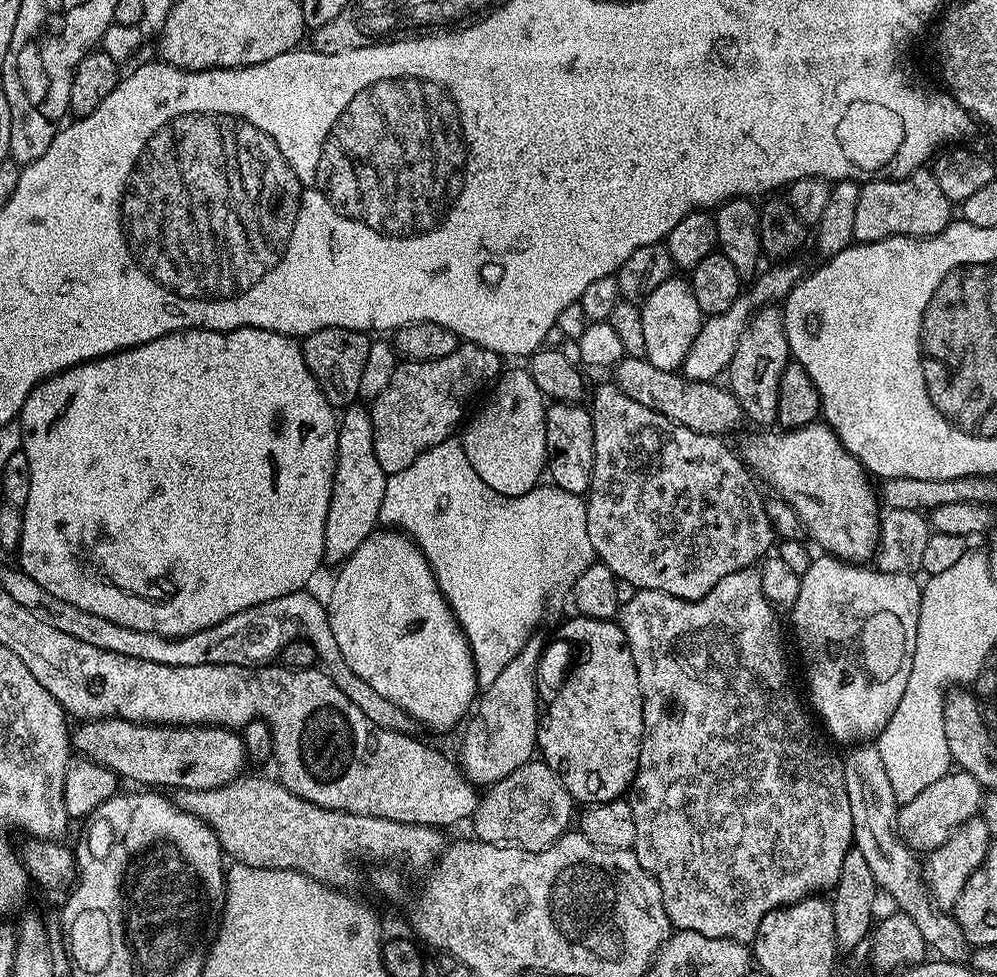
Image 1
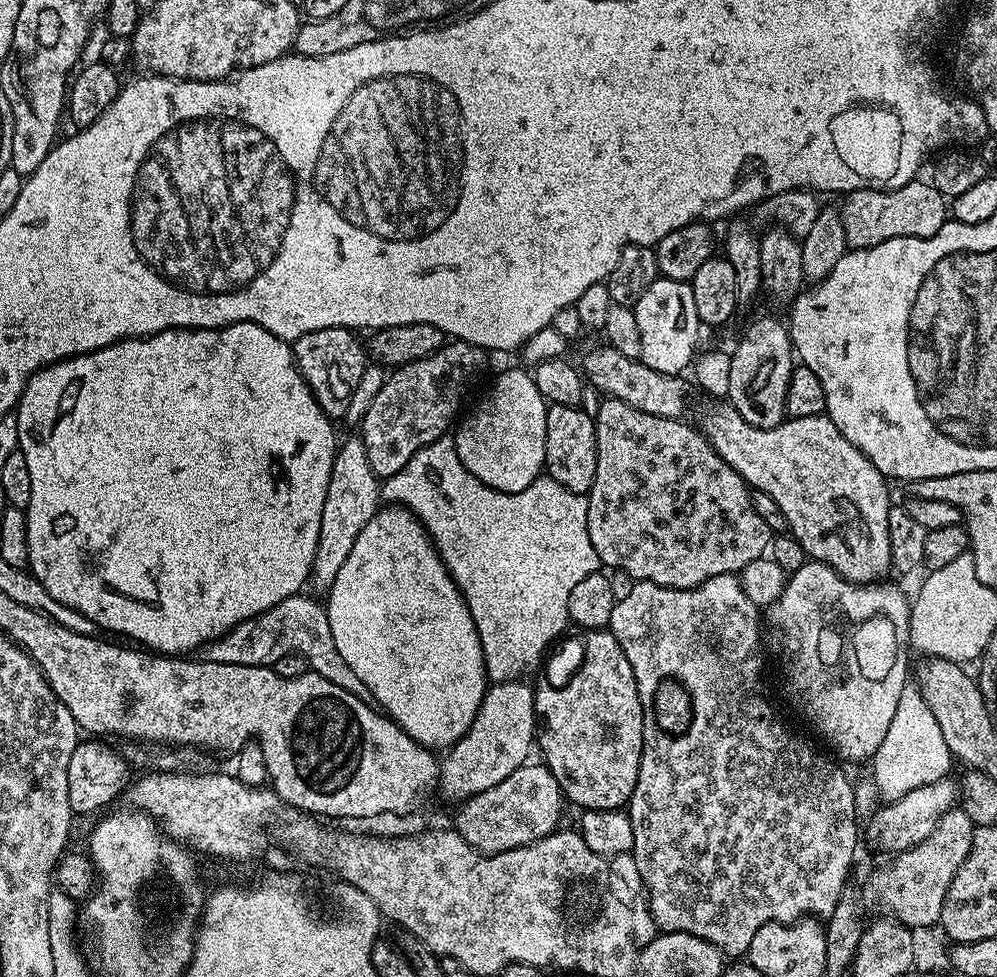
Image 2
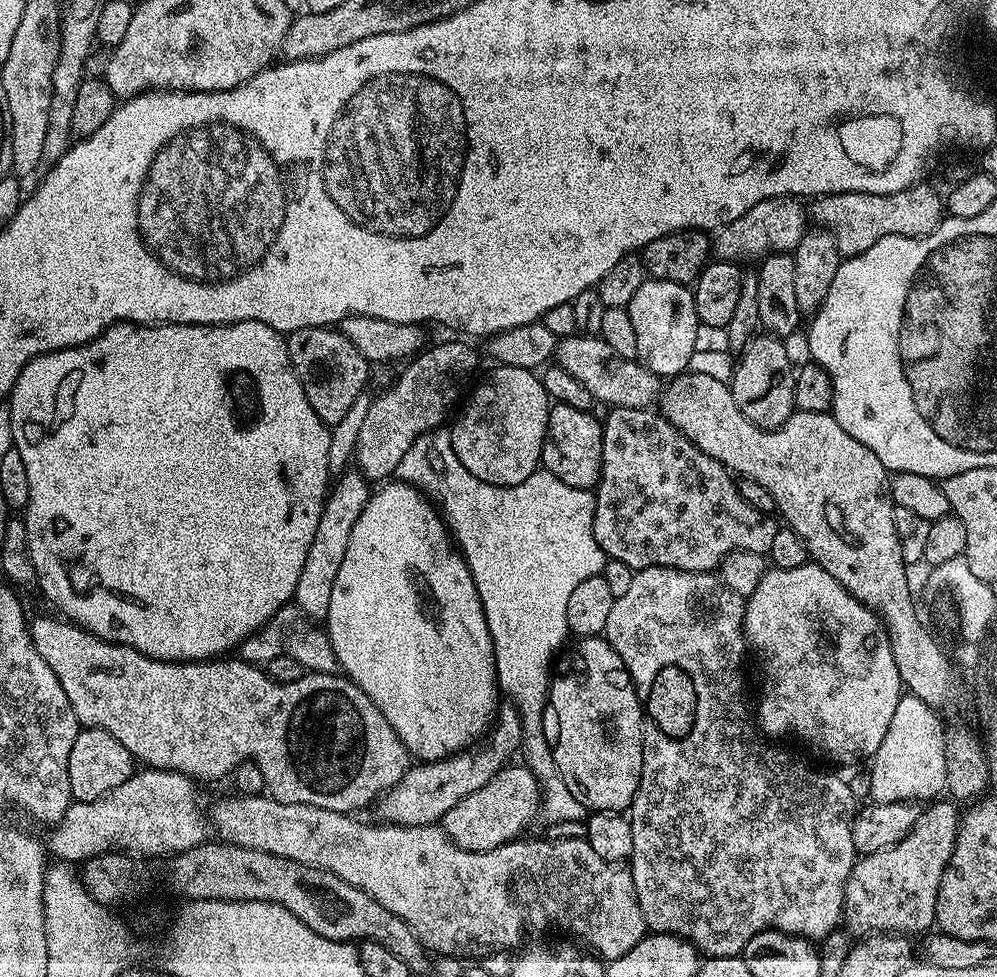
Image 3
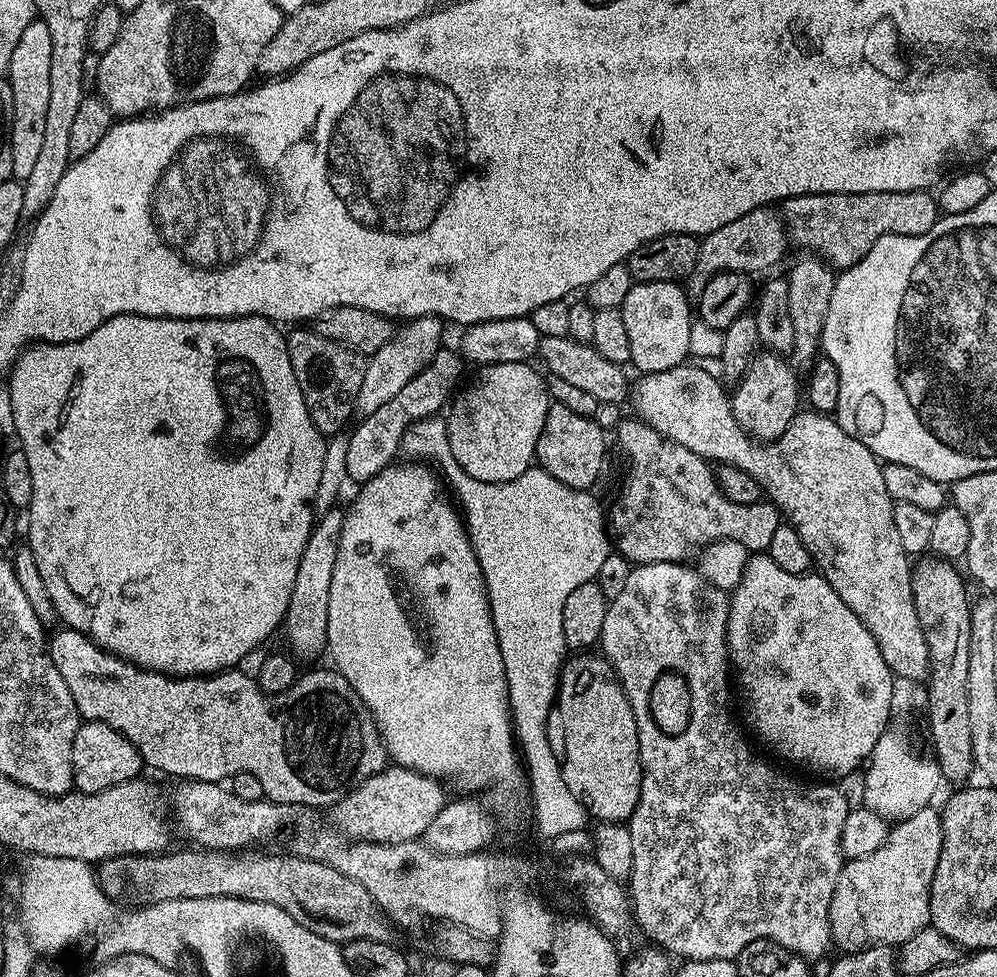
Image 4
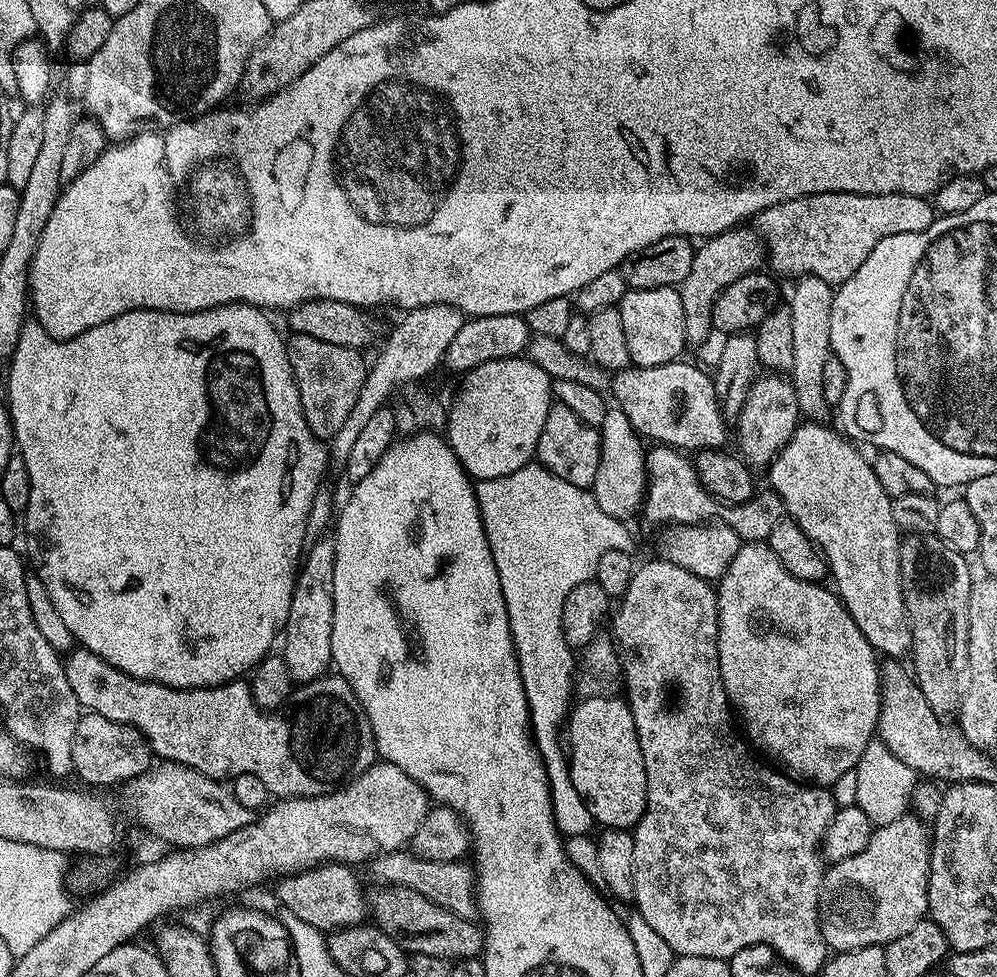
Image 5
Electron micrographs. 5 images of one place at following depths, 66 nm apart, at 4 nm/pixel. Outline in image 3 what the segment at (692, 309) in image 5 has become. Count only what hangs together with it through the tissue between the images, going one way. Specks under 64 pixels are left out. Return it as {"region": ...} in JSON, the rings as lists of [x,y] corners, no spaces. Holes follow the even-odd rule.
{"region":[[[779,196],[766,198],[766,202],[758,202],[758,206],[750,206],[742,218],[734,218],[734,222],[724,225],[714,236],[714,252],[721,260],[759,262],[774,252],[792,254],[801,242],[810,224],[810,216],[799,199],[795,196]]]}

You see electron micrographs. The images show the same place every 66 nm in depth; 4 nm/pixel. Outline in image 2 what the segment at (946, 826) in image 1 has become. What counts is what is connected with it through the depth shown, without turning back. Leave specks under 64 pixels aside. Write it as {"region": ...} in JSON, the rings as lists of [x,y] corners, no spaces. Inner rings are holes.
{"region":[[[945,778],[938,782],[930,782],[926,786],[918,786],[918,790],[910,790],[897,800],[887,801],[883,806],[876,809],[870,817],[872,823],[872,840],[878,847],[882,848],[887,854],[905,852],[918,842],[930,838],[934,834],[934,826],[951,808],[958,804],[958,784],[955,779]]]}

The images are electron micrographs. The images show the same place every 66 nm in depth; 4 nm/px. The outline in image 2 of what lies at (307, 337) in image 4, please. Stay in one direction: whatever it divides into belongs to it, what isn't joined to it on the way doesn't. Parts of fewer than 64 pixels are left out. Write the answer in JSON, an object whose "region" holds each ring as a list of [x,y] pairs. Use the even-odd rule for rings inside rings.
{"region":[[[327,328],[307,332],[302,334],[302,338],[291,341],[296,369],[310,386],[318,406],[330,418],[342,418],[346,414],[354,390],[361,381],[366,365],[366,348],[356,336],[359,335],[350,328]]]}

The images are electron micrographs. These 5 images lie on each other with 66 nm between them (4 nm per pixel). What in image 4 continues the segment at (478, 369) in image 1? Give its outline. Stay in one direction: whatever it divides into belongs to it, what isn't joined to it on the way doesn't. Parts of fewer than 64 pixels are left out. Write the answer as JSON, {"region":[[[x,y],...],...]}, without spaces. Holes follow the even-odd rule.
{"region":[[[448,346],[441,347],[430,363],[421,372],[414,374],[414,378],[410,378],[406,386],[402,386],[400,393],[390,398],[390,402],[378,406],[374,414],[363,417],[359,421],[361,424],[353,431],[351,429],[349,435],[346,457],[348,480],[352,482],[357,480],[357,485],[362,486],[370,478],[386,470],[388,465],[401,455],[400,443],[408,427],[415,420],[437,415],[453,399],[457,391],[456,383],[459,382],[464,368],[466,369],[466,364],[459,351],[451,352]]]}

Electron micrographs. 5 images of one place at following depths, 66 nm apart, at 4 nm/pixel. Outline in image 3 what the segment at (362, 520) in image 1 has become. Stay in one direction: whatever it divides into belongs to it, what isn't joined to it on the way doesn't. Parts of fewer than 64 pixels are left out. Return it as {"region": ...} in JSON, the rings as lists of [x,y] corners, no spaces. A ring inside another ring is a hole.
{"region":[[[345,470],[335,477],[324,497],[324,509],[318,518],[318,530],[314,530],[314,542],[310,542],[310,554],[306,554],[306,566],[298,574],[298,586],[294,603],[313,622],[327,621],[330,610],[330,593],[334,591],[334,578],[338,578],[338,566],[346,558],[346,546],[350,542],[350,530],[362,514],[370,495],[369,481],[356,470]]]}

